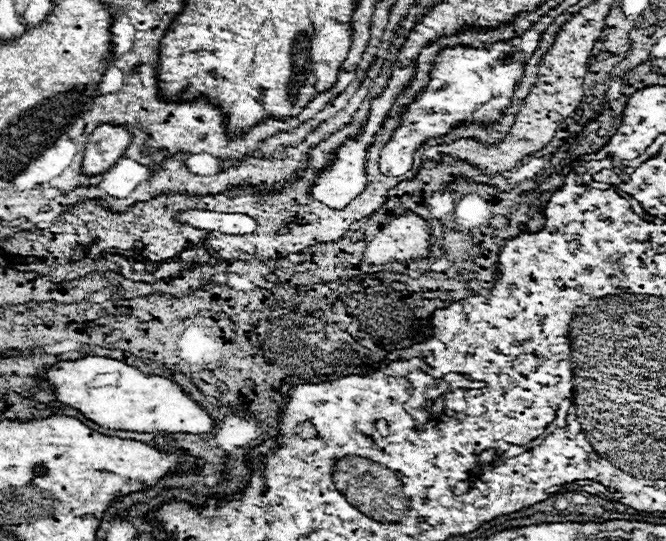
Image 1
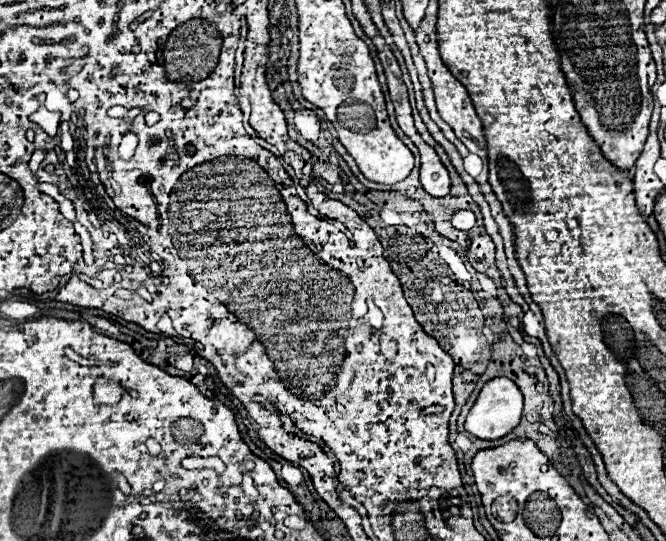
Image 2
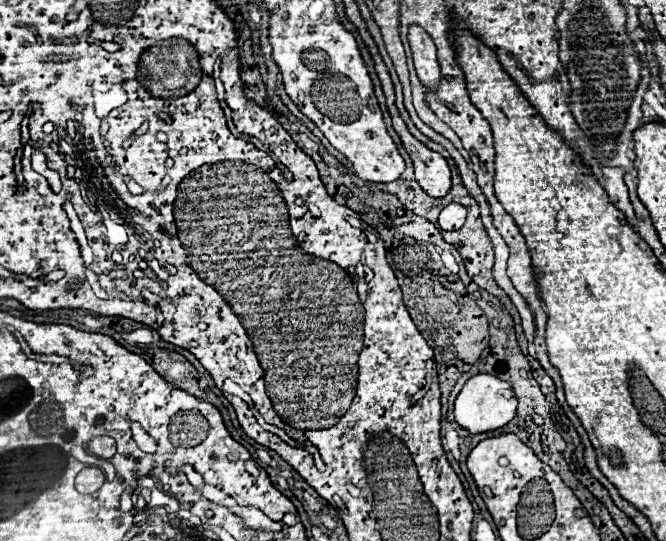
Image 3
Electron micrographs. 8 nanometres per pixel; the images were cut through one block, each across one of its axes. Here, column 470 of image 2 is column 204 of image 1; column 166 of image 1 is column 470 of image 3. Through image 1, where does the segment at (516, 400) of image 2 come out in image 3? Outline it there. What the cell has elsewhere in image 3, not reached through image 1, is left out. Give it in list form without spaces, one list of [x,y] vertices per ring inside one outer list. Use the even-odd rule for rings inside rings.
[[[476,374],[476,376],[472,376],[464,384],[460,394],[456,396],[456,402],[454,402],[456,422],[464,430],[468,430],[470,434],[482,434],[482,432],[490,432],[490,430],[506,426],[516,416],[518,400],[516,398],[506,398],[504,394],[512,394],[512,386],[506,384],[506,380],[500,380],[500,378],[492,376],[492,374]]]

